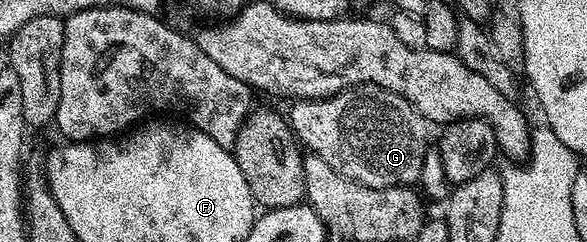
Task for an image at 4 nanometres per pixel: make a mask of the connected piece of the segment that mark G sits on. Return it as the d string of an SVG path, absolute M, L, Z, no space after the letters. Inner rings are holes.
M356 85L353 89L343 89L332 97L318 97L315 101L297 100L292 109L290 124L295 133L297 142L307 152L316 153L334 171L338 171L346 179L359 185L385 189L395 185L415 186L422 175L424 155L429 148L428 129L429 122L404 97L394 95L377 85ZM344 109L356 109L356 121L360 124L360 133L352 133L352 121L344 117Z

